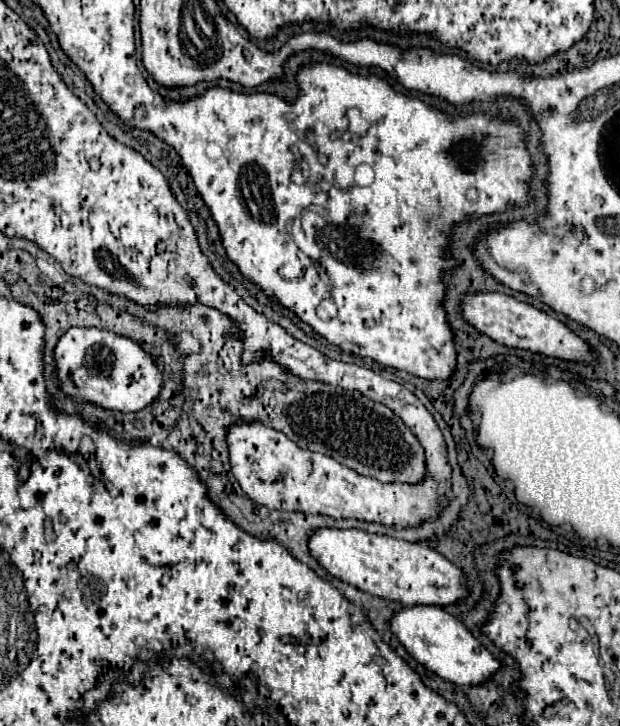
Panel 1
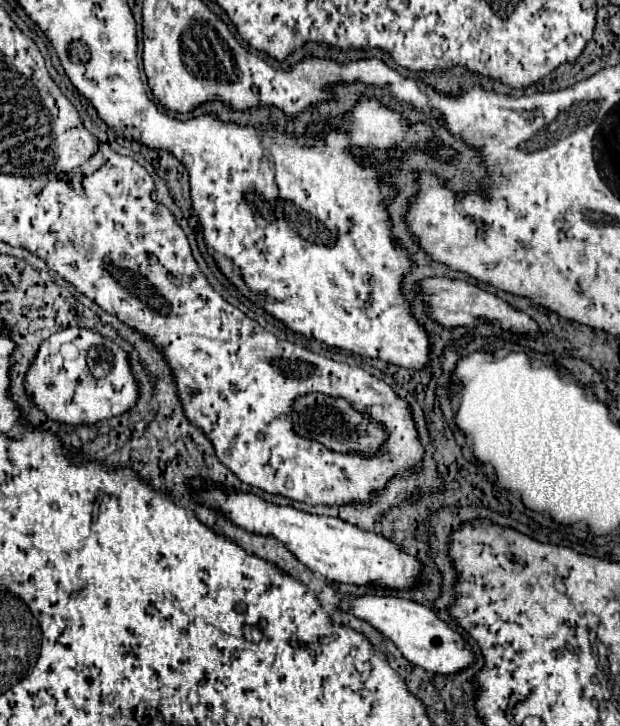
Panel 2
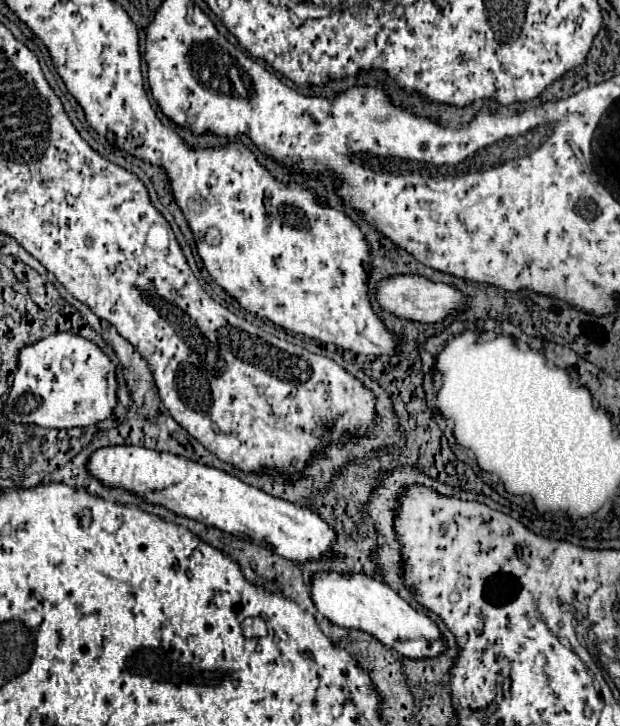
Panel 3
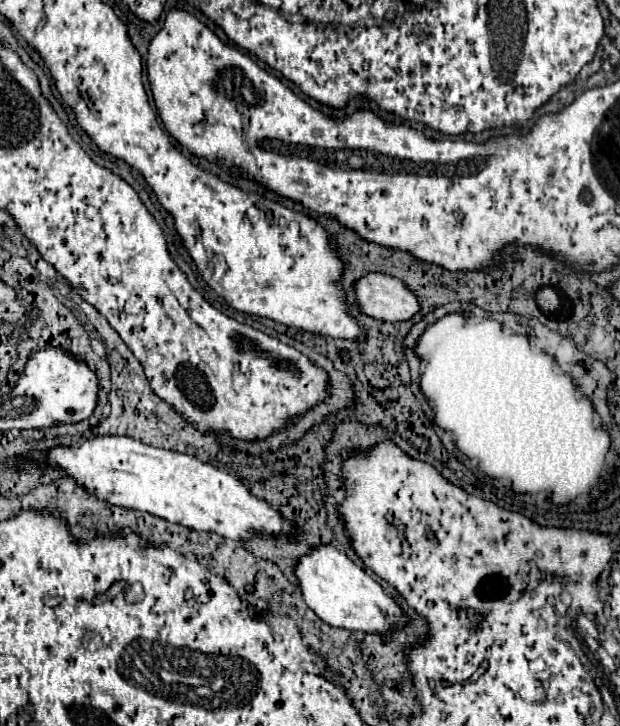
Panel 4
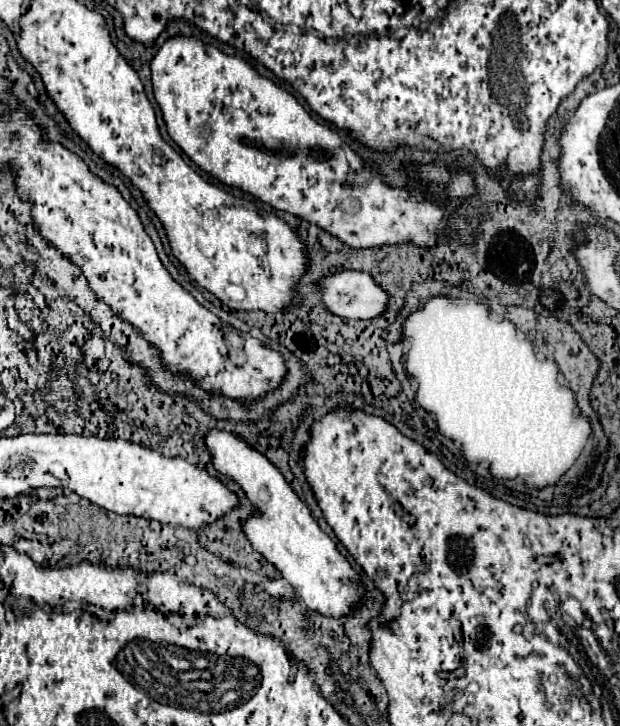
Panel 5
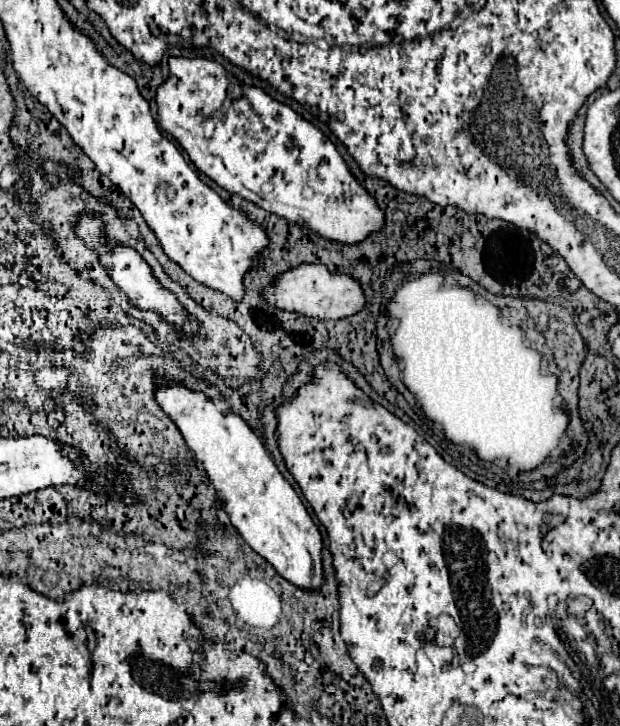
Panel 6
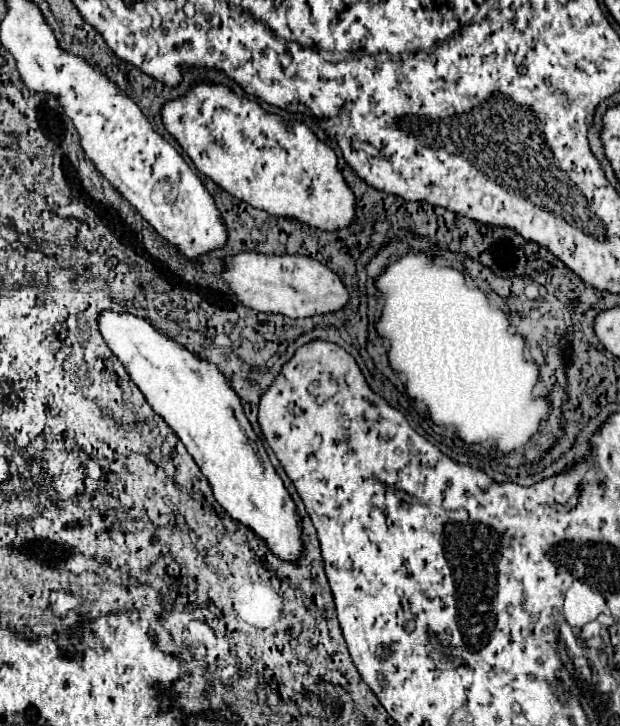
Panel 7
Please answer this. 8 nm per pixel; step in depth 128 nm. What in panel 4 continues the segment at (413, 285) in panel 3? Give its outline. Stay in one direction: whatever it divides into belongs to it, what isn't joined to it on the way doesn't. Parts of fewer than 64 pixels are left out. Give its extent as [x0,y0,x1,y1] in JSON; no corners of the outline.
[354,274,420,320]

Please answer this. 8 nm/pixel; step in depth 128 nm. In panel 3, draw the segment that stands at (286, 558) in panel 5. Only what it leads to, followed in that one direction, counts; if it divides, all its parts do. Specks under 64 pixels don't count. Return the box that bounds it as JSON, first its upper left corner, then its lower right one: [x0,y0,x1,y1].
[310,572,446,660]

